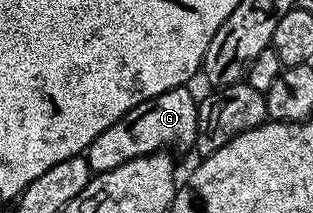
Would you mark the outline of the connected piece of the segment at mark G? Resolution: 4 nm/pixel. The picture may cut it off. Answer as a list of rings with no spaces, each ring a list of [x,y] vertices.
[[[183,86],[156,94],[156,98],[132,106],[132,110],[128,110],[124,118],[112,122],[104,134],[96,134],[84,153],[91,173],[116,170],[116,166],[124,166],[124,162],[169,149],[169,144],[174,148],[193,149],[198,129],[198,100],[190,90]]]

